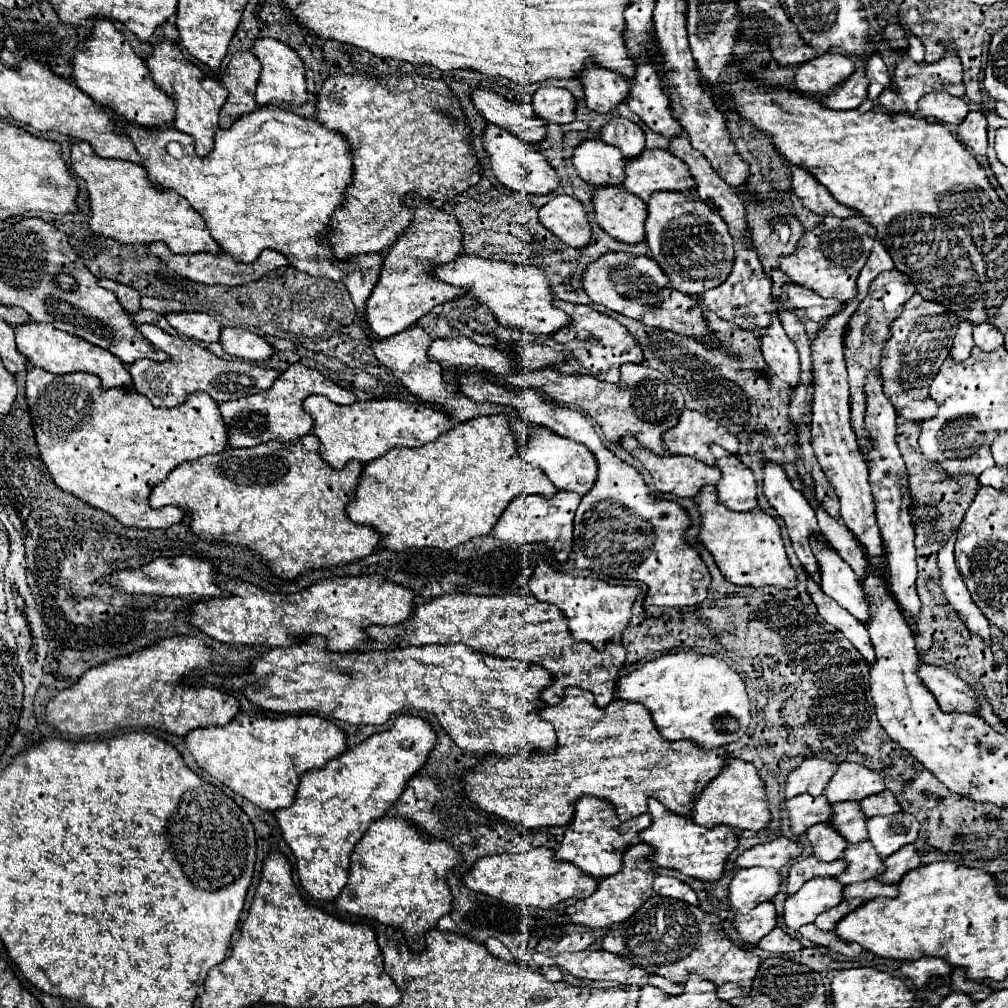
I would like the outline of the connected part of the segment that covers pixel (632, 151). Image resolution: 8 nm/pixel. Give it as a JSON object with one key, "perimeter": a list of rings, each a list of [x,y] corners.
{"perimeter":[[[622,117],[608,119],[600,131],[600,137],[604,143],[618,147],[626,159],[636,159],[646,149],[644,131],[640,129],[640,125],[636,125],[628,119],[622,119]]]}

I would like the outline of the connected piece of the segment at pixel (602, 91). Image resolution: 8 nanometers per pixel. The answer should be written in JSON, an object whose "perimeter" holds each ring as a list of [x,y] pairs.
{"perimeter":[[[586,63],[580,79],[584,83],[586,105],[596,113],[610,113],[628,99],[628,81],[614,71]]]}

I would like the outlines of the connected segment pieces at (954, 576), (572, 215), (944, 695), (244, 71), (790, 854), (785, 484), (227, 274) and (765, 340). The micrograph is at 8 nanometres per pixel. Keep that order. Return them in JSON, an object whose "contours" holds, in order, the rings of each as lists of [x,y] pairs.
{"contours":[[[[952,535],[952,539],[942,547],[942,551],[938,555],[938,567],[942,571],[940,585],[942,585],[942,589],[944,589],[944,593],[948,597],[948,603],[952,603],[952,607],[964,619],[968,629],[972,633],[980,635],[984,641],[990,641],[990,623],[988,623],[988,619],[984,619],[980,609],[970,599],[970,595],[968,595],[968,591],[964,587],[962,575],[956,571],[954,539],[956,539],[956,535]]],[[[556,195],[538,211],[538,215],[540,223],[566,245],[582,249],[590,243],[590,221],[584,205],[576,197]]],[[[922,663],[918,675],[928,685],[928,689],[936,697],[938,705],[942,707],[942,711],[978,715],[978,709],[980,709],[978,693],[974,691],[974,687],[970,683],[962,681],[956,673],[944,669],[944,667],[934,667],[934,665]]],[[[236,51],[220,77],[220,85],[228,89],[228,99],[220,109],[220,127],[228,129],[230,121],[256,109],[254,89],[260,77],[260,61],[250,51]]],[[[786,837],[774,839],[770,843],[762,843],[756,845],[748,851],[744,851],[738,859],[736,865],[738,867],[774,867],[780,869],[784,867],[788,861],[796,859],[802,853],[804,845],[800,841],[792,841]]],[[[770,461],[764,465],[764,495],[766,495],[766,499],[770,501],[770,505],[778,511],[778,515],[784,519],[786,529],[788,529],[788,535],[790,535],[792,545],[794,545],[794,551],[796,551],[796,555],[798,555],[798,559],[800,559],[800,563],[802,563],[806,575],[812,577],[812,579],[820,585],[820,567],[818,567],[818,561],[816,561],[816,557],[814,557],[814,553],[812,553],[810,539],[816,537],[816,539],[822,541],[822,543],[824,543],[826,539],[822,537],[822,531],[820,531],[820,527],[818,527],[818,523],[816,523],[814,507],[810,505],[810,501],[804,497],[802,491],[798,491],[798,489],[792,487],[790,479],[786,477],[786,473],[784,473],[778,465],[774,465],[774,463],[770,463]]],[[[152,243],[150,245],[150,253],[156,255],[156,257],[160,257],[160,259],[164,259],[164,263],[168,263],[168,267],[174,273],[182,275],[182,277],[188,277],[192,281],[200,281],[200,283],[206,283],[206,285],[218,283],[218,285],[226,285],[226,287],[236,287],[236,285],[246,285],[250,281],[258,281],[268,271],[286,265],[286,257],[280,255],[278,251],[272,251],[272,249],[264,249],[264,253],[260,253],[260,257],[254,263],[236,263],[232,259],[232,255],[228,255],[228,253],[220,253],[220,255],[210,255],[210,253],[176,255],[164,243]]],[[[772,315],[772,327],[768,327],[768,331],[764,331],[760,341],[762,341],[762,353],[764,353],[768,367],[792,389],[798,387],[798,383],[800,383],[798,349],[792,343],[792,339],[788,339],[786,331],[782,329],[778,315]]]]}

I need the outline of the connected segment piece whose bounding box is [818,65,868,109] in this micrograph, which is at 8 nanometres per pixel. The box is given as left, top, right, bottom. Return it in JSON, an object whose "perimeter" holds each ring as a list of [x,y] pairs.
{"perimeter":[[[860,65],[848,79],[848,83],[844,83],[844,87],[838,87],[836,91],[832,91],[832,95],[818,99],[824,105],[832,105],[832,109],[858,109],[866,97],[868,97],[868,77],[866,67]]]}

